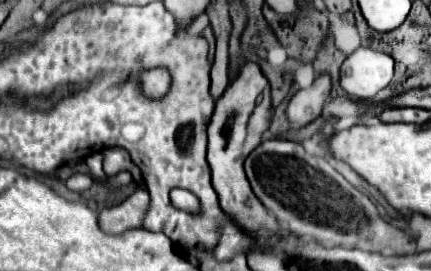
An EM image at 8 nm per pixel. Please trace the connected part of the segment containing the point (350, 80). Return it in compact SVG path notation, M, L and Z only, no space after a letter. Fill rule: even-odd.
M360 46L340 68L340 86L360 98L372 100L394 78L394 60L386 52Z

